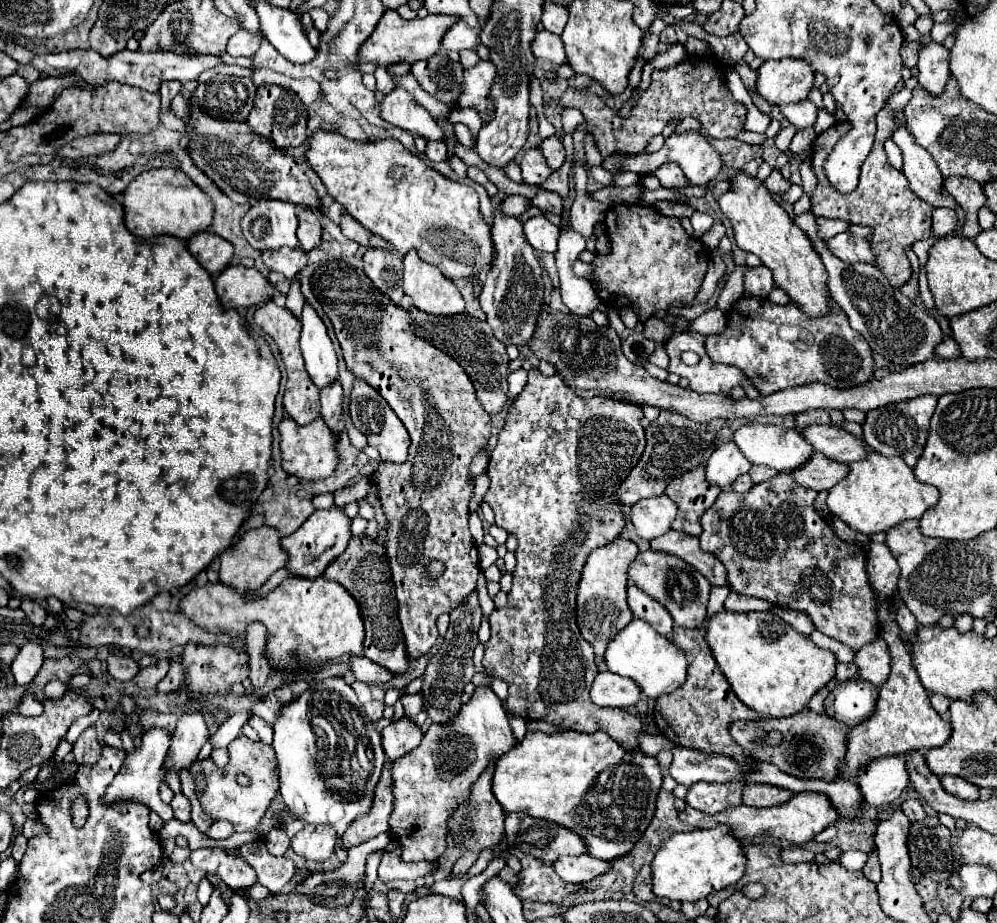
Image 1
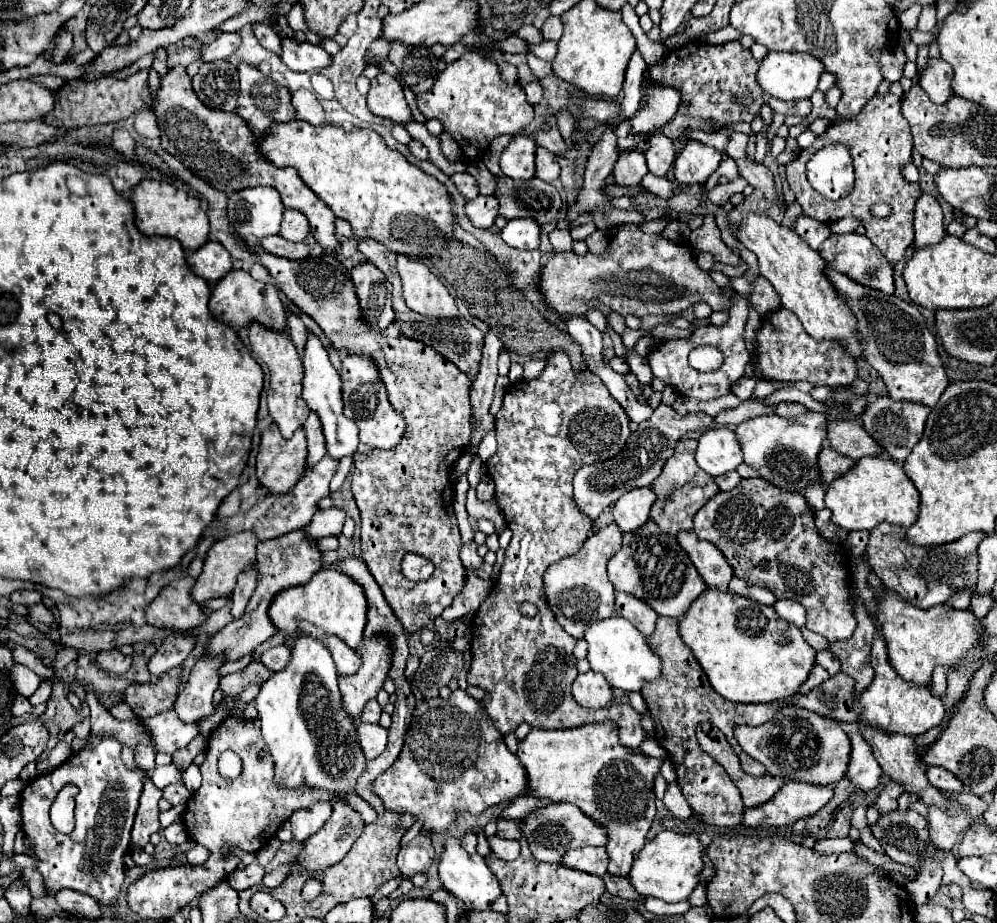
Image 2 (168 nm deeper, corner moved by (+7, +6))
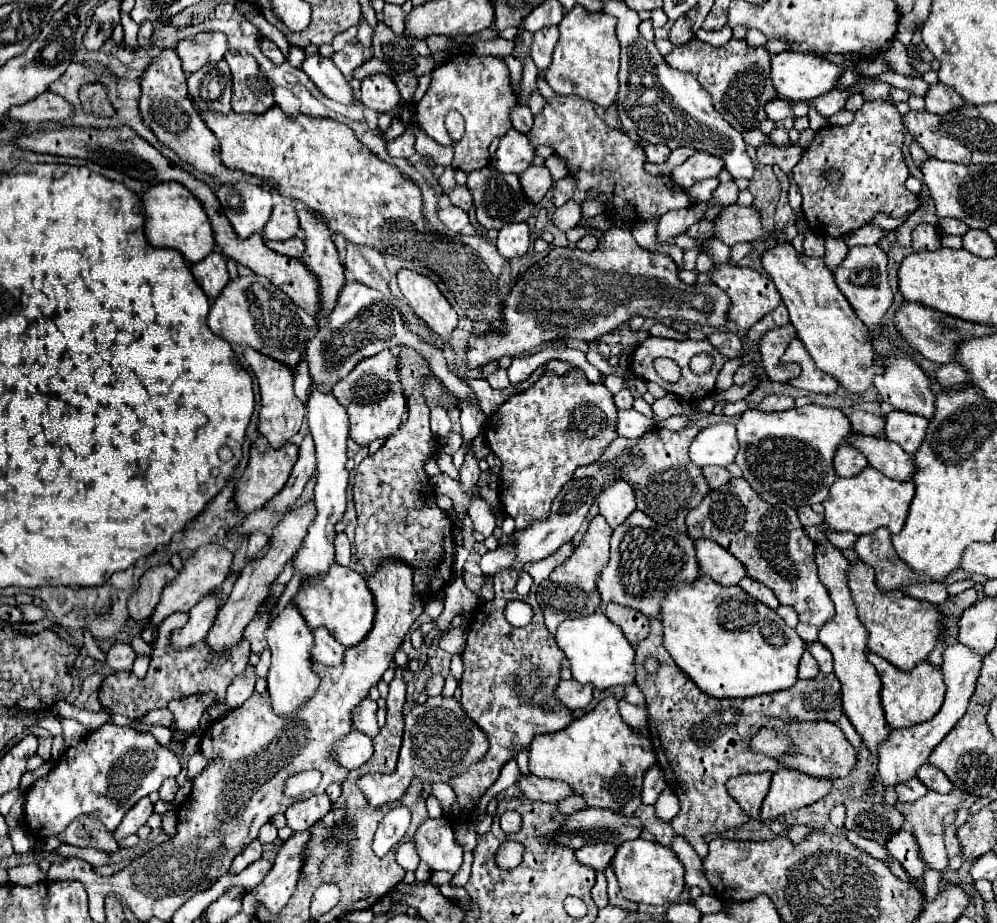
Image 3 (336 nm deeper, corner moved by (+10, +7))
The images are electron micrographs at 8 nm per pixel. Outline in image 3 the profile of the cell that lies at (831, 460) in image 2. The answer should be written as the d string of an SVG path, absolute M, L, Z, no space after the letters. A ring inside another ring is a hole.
M845 442L837 450L835 460L833 460L833 466L835 466L837 476L849 478L849 476L857 476L859 472L863 472L869 464L867 464L867 458L853 444Z

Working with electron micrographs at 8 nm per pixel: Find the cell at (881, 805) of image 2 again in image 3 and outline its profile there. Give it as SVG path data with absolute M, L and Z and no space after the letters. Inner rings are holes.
M955 644L943 652L941 670L943 670L945 684L947 684L947 696L945 696L945 702L943 702L941 710L937 712L937 716L933 716L931 720L927 720L923 724L891 730L891 734L887 736L887 740L879 748L879 766L877 768L879 768L879 778L883 780L885 786L895 786L899 782L913 778L915 772L927 762L933 748L963 718L963 714L967 710L967 702L975 690L975 682L977 682L979 670L981 670L981 660L979 660L979 656L973 656L973 652L969 652L963 644Z

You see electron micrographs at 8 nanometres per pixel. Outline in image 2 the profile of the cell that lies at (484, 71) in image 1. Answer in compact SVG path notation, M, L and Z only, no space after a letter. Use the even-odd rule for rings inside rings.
M476 51L464 53L458 61L448 63L446 69L438 73L432 89L416 95L416 105L426 119L436 117L444 123L444 131L460 143L468 161L480 161L480 153L488 149L494 137L502 133L524 133L534 119L534 109L526 101L524 91L518 85L510 87L502 81L496 63Z

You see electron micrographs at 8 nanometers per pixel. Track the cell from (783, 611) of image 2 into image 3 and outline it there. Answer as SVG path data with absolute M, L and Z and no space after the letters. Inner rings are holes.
M779 606L779 608L777 608L777 614L785 620L787 626L793 626L793 628L795 628L795 626L799 624L799 620L797 620L797 612L795 612L793 608L789 608L789 606Z

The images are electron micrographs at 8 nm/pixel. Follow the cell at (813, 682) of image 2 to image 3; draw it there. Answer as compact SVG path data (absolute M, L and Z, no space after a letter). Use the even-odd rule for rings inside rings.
M805 650L801 662L799 662L799 678L811 678L813 674L819 674L819 668L817 668L817 660Z

